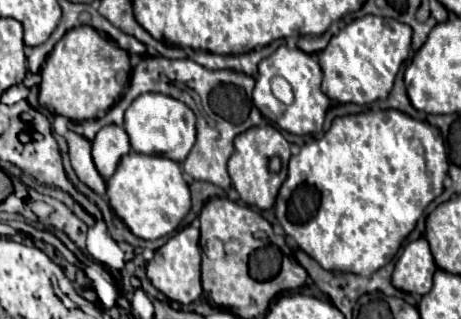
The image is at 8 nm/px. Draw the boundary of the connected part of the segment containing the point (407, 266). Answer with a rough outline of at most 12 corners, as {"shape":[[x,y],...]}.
{"shape":[[421,237],[405,245],[393,285],[405,293],[431,291],[437,265]]}

